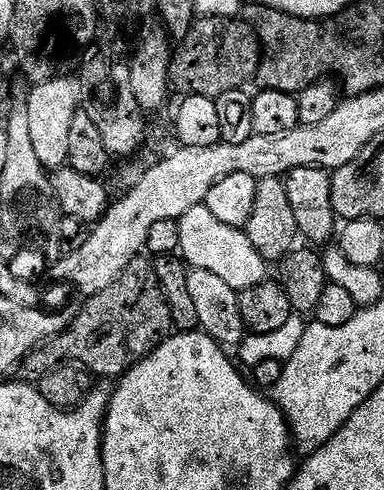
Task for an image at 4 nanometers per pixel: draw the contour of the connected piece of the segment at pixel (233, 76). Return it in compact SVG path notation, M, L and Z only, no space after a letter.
M199 18L192 22L191 30L178 43L177 49L174 51L171 60L171 85L176 91L180 90L180 95L186 96L196 94L197 96L205 96L206 98L220 98L225 92L233 92L234 90L244 89L248 84L247 81L254 79L259 72L259 66L263 63L263 46L259 43L259 38L255 35L255 30L247 22L239 18Z

